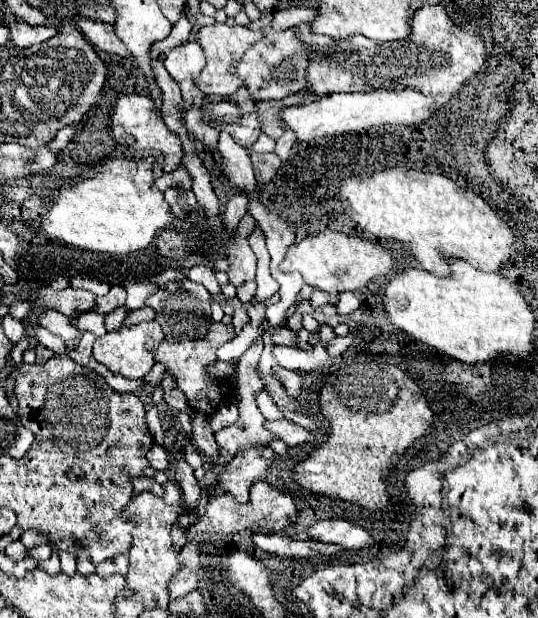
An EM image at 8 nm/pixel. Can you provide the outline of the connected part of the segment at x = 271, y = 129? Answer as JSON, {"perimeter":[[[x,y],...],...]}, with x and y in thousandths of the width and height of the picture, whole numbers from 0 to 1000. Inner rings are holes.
{"perimeter":[[[558,149],[524,162],[483,162],[480,172],[480,197],[491,217],[498,217],[506,227],[517,227],[528,214],[524,204],[517,204],[517,181],[532,172],[550,172],[558,165],[565,165],[572,155],[572,149]]]}

